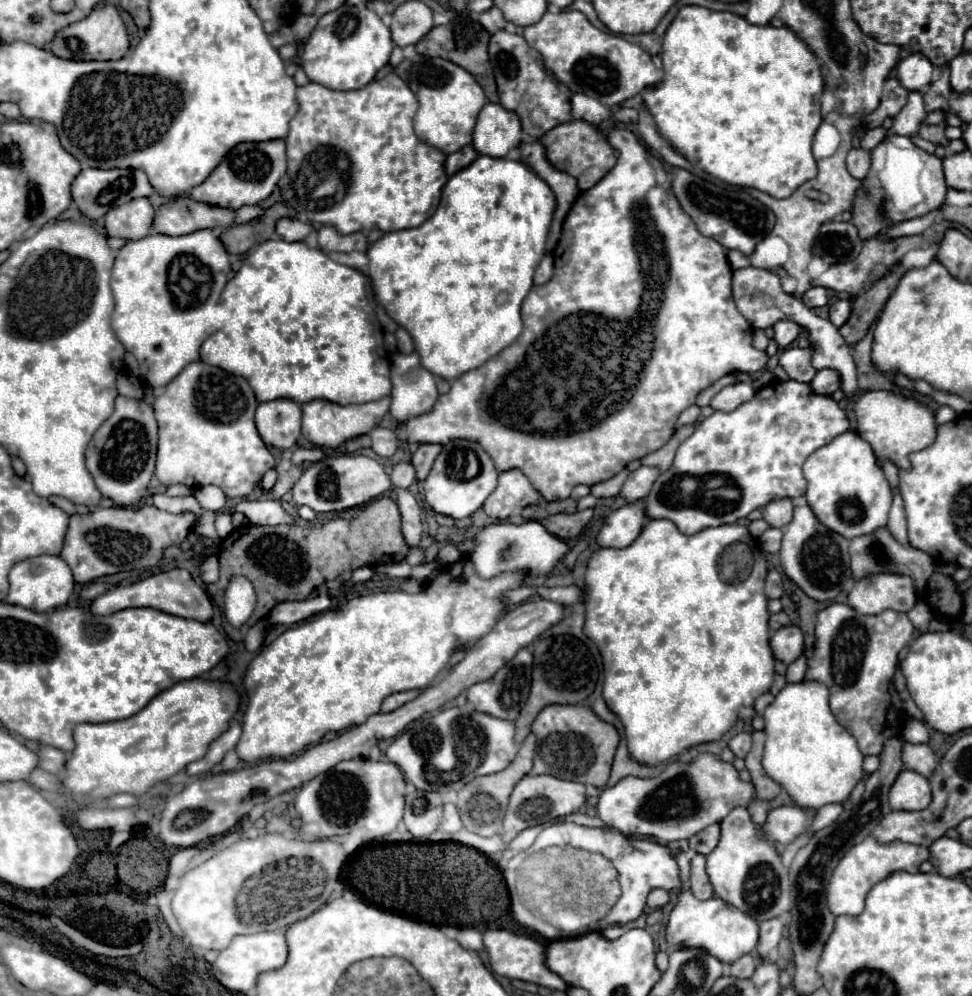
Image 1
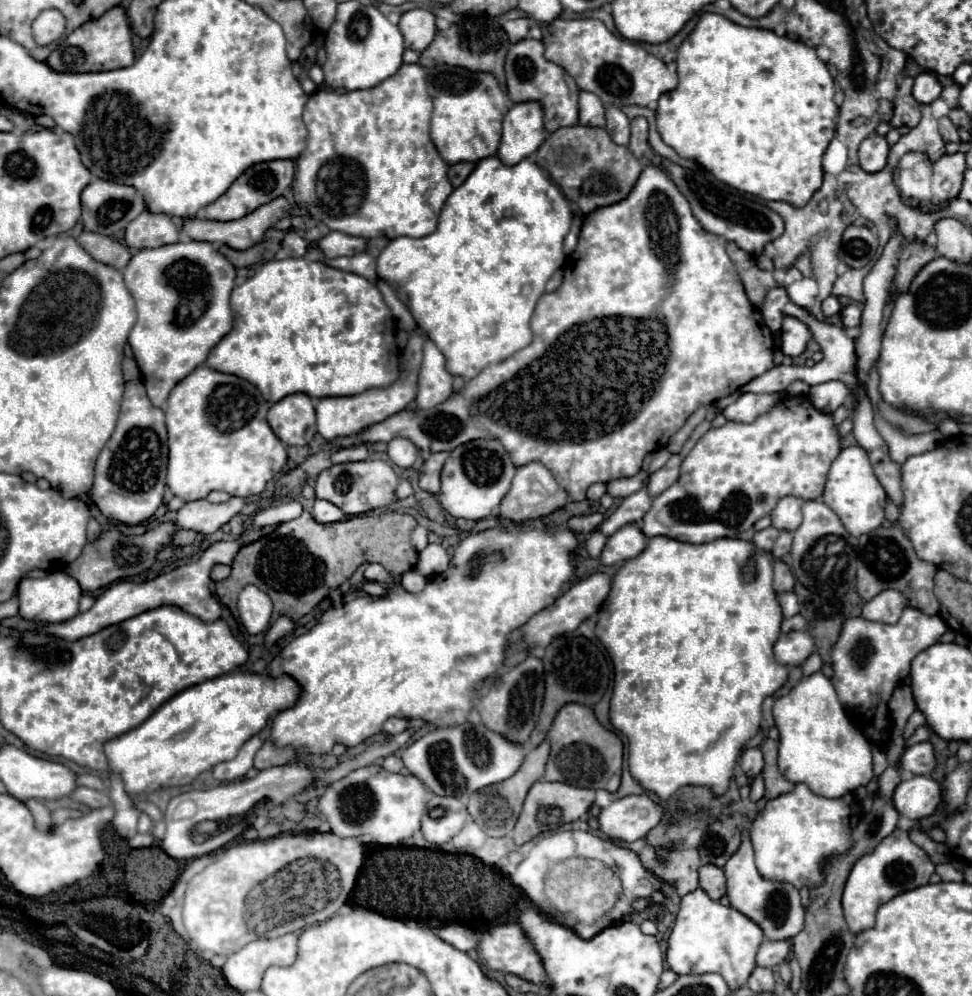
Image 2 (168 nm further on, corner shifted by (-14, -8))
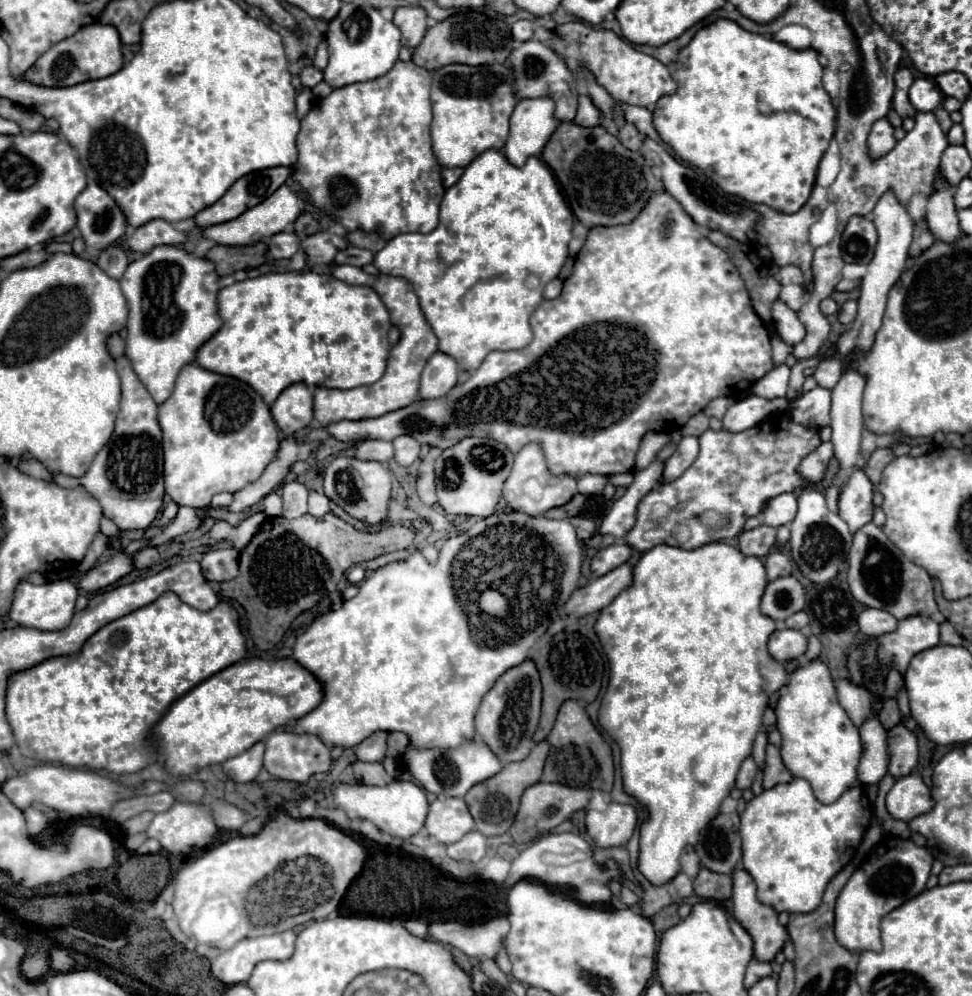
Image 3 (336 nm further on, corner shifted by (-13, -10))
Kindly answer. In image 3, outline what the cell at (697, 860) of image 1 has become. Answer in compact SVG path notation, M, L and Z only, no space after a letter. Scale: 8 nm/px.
M701 869L693 881L693 889L703 899L725 901L731 897L731 875L709 873L709 869Z

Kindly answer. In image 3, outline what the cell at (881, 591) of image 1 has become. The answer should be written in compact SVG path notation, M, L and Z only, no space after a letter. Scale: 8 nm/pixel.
M865 609L859 619L859 629L863 635L883 635L897 627L897 619L891 613L885 613L885 609Z

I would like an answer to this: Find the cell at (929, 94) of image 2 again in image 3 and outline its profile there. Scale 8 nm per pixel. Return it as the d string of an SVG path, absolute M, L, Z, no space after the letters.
M919 77L913 81L913 85L909 89L909 101L913 103L913 107L917 111L933 111L935 107L941 105L943 93L933 79Z

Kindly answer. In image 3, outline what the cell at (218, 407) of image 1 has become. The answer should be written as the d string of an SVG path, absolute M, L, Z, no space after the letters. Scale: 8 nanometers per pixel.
M195 363L181 369L171 397L159 405L159 425L163 429L165 493L177 505L207 507L215 493L235 493L243 489L263 475L279 449L279 429L271 419L269 405L247 383L211 373Z

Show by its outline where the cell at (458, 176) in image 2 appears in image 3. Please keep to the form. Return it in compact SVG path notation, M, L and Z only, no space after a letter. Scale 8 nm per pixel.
M453 167L453 169L443 169L443 171L441 171L441 175L443 175L443 187L445 187L445 189L453 187L453 185L455 185L455 183L459 181L461 173L463 173L463 169L461 169L461 167Z

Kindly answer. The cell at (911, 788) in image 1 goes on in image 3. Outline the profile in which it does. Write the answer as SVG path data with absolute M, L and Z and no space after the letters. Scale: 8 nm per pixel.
M917 773L897 779L887 793L887 811L901 821L911 821L917 815L925 815L933 809L933 805L935 801L931 789Z

